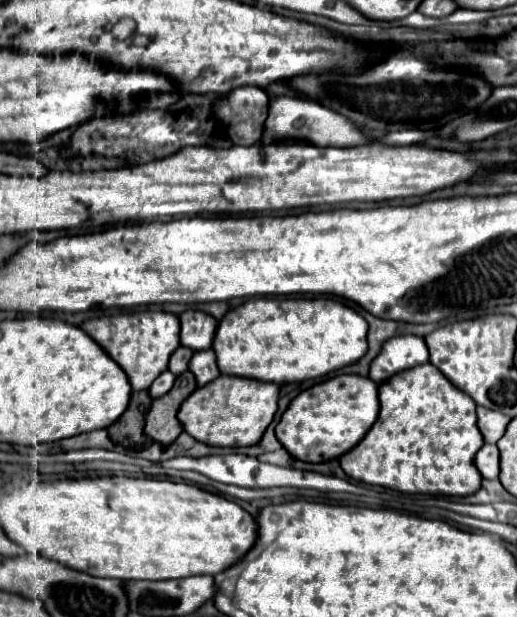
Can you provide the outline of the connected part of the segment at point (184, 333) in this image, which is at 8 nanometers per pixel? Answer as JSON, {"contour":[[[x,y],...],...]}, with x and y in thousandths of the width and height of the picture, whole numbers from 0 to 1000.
{"contour":[[[364,501],[348,511],[348,556],[375,569],[410,562],[418,533],[422,520],[395,504]]]}

